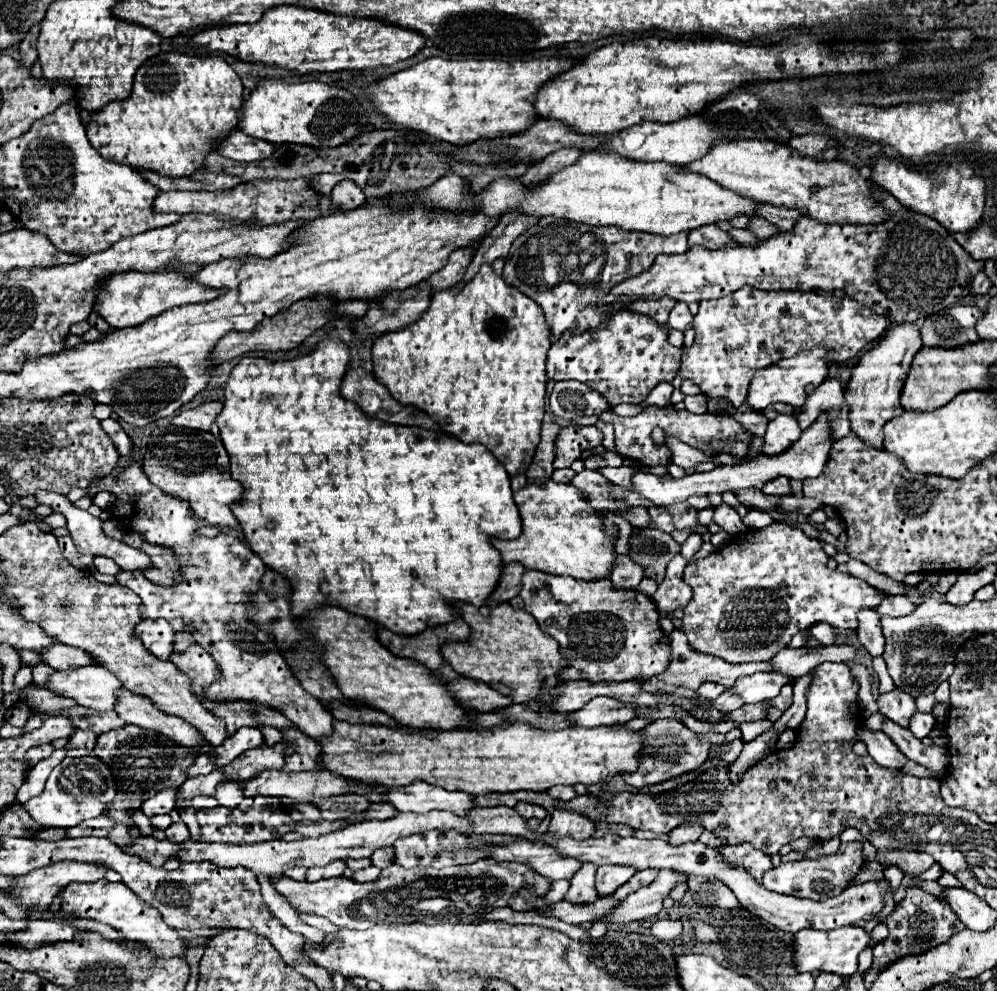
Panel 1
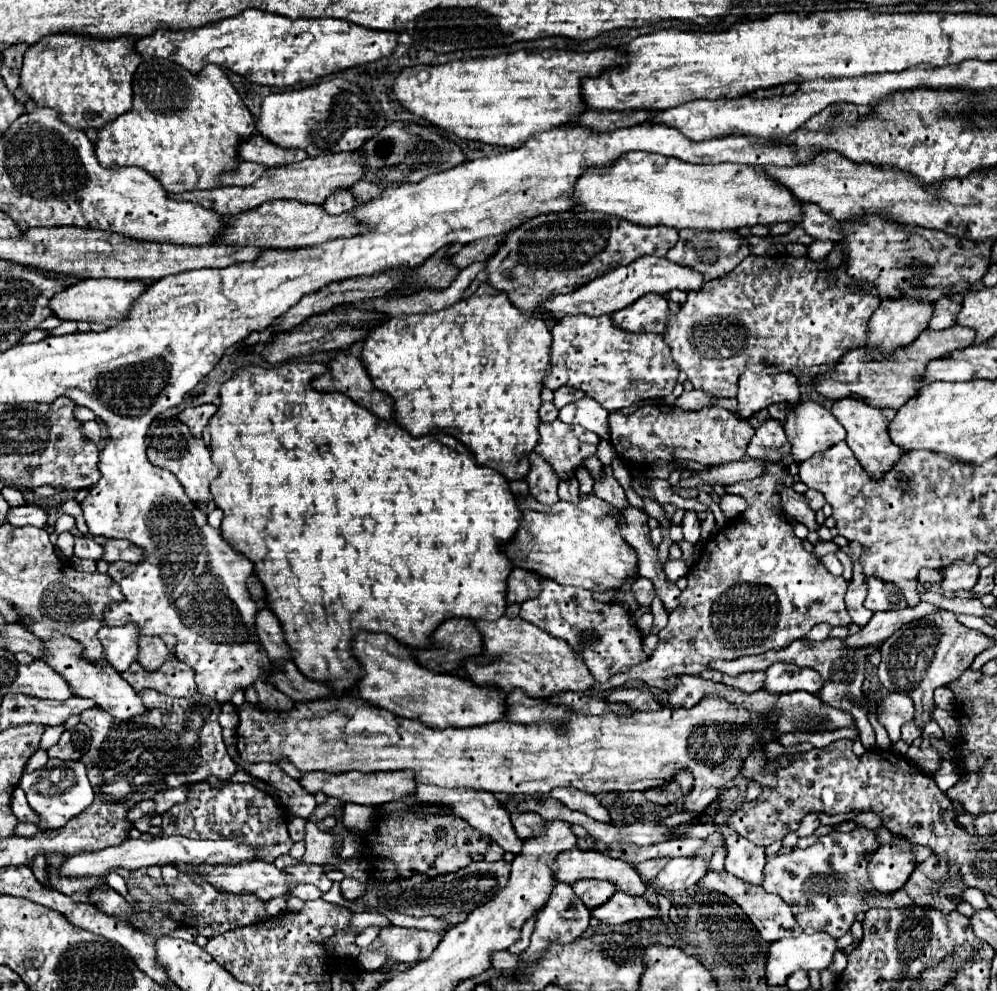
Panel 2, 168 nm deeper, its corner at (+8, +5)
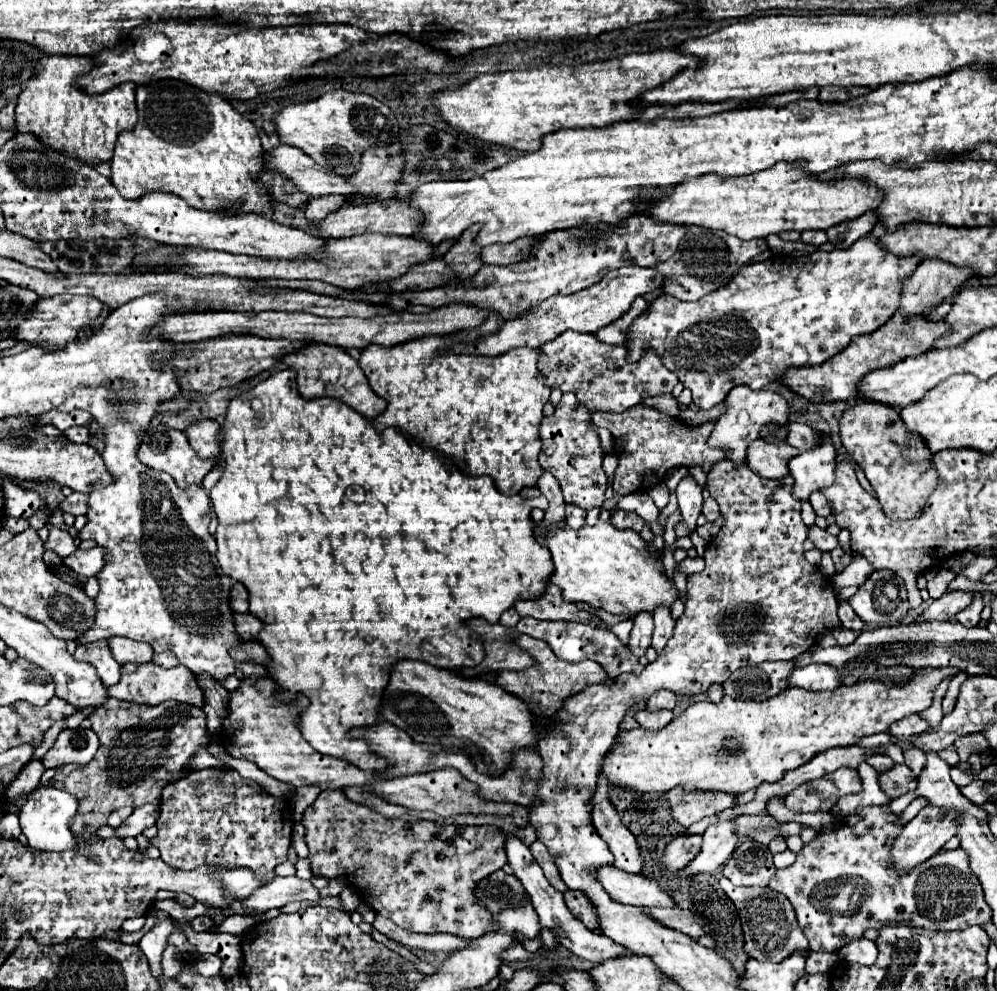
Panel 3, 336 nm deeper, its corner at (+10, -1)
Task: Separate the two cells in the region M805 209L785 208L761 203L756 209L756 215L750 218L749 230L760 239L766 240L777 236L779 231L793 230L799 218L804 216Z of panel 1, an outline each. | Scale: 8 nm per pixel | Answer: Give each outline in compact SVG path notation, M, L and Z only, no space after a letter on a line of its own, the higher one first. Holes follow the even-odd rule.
M761 203L756 209L756 215L775 224L779 231L793 230L799 218L804 216L805 209L785 208L785 206L771 206Z
M759 216L750 218L749 230L752 231L760 241L766 240L771 236L777 236L777 233L779 233L779 228L777 228L775 224Z

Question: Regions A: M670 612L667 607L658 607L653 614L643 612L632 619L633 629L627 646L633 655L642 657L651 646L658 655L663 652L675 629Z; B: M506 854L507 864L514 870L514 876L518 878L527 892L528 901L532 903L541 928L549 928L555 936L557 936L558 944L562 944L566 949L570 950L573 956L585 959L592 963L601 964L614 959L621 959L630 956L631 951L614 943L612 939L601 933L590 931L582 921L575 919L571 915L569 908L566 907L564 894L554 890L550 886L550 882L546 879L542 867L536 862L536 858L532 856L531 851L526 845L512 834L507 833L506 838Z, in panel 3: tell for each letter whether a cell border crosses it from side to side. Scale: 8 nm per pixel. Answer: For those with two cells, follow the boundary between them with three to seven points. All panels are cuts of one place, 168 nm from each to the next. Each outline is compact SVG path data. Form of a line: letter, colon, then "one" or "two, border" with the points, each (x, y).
A: two, border (653, 614), (652, 630), (651, 645)
B: one

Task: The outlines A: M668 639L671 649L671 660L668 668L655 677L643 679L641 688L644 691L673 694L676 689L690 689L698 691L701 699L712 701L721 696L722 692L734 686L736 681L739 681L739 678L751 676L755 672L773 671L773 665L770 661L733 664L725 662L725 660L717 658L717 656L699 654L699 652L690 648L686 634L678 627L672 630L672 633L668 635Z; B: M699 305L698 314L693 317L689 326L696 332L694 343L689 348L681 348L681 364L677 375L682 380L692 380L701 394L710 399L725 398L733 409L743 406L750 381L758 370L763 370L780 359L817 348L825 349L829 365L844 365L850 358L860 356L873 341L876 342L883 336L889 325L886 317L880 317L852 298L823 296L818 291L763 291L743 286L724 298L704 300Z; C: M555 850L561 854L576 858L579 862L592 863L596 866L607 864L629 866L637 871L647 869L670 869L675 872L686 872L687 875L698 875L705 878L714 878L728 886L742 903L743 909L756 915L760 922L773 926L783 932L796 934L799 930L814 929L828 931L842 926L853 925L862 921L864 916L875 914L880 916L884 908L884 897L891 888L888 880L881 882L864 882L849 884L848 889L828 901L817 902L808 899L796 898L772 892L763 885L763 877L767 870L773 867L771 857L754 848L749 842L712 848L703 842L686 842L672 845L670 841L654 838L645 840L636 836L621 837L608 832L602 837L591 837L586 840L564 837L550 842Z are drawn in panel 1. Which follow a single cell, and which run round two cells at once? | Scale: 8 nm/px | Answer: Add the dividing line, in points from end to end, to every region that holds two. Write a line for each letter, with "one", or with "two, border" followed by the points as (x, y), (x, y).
A: two, border (727, 688), (718, 682), (705, 681), (697, 690)
B: one
C: two, border (718, 848), (729, 862), (741, 865), (755, 879), (761, 882)

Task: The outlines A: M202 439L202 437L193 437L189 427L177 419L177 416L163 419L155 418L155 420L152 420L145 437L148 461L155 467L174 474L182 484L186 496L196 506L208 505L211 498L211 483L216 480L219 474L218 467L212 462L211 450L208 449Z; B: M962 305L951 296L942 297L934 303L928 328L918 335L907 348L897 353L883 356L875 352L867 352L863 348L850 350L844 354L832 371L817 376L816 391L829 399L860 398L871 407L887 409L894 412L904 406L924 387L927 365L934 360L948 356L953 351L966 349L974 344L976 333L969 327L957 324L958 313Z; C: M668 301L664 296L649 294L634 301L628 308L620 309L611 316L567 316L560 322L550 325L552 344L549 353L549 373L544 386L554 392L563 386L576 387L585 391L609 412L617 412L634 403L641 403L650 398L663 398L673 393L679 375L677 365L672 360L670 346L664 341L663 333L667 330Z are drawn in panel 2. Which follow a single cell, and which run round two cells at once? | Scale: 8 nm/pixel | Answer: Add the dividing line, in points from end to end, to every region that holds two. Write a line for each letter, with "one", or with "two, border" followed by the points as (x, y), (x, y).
A: one
B: two, border (957, 324), (941, 329), (927, 329)
C: two, border (611, 316), (611, 320), (625, 330), (632, 332), (651, 331), (662, 335)

